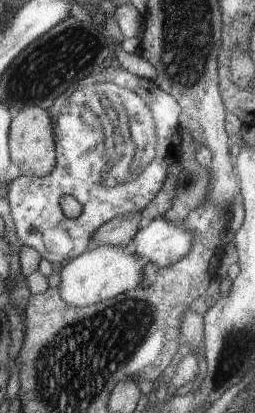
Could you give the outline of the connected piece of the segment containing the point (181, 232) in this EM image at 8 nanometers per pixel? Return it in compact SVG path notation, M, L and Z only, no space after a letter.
M159 217L140 227L132 240L136 243L135 254L144 262L169 267L188 254L194 244L194 232Z

